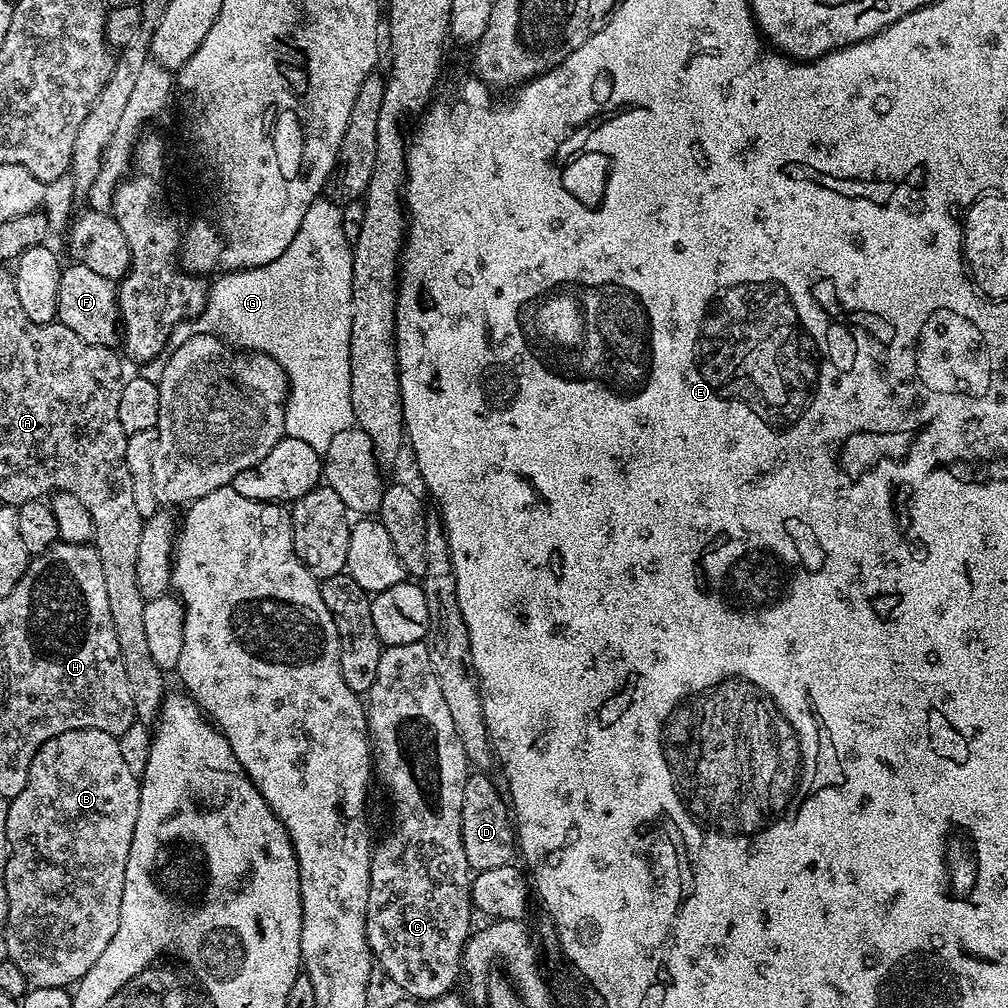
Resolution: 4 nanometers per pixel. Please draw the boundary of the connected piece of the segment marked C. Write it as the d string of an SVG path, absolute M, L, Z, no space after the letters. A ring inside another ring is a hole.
M410 642L406 646L387 646L381 651L378 658L378 678L374 678L374 686L370 686L370 690L366 693L366 715L368 717L368 735L370 743L374 749L374 772L384 783L384 788L388 791L388 796L392 799L392 832L388 832L380 840L380 845L377 843L372 849L372 865L370 866L370 890L368 891L368 905L366 906L366 938L368 939L368 948L372 952L372 959L380 968L401 988L405 997L421 1002L429 1000L437 1000L439 996L449 995L453 991L452 988L456 984L456 979L462 976L462 961L464 959L464 948L468 944L468 938L474 931L474 923L472 924L472 916L474 917L474 909L472 902L472 876L468 867L468 859L466 858L466 850L463 846L456 844L456 831L460 828L460 819L456 816L456 750L462 750L462 738L458 738L458 730L454 730L454 718L450 718L450 710L446 707L446 698L442 698L442 690L438 686L438 678L434 678L434 666L430 666L430 654L428 653L427 643Z

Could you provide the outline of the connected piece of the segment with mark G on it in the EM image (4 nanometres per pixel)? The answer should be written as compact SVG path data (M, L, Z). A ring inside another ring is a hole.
M317 198L306 210L306 218L302 218L302 226L298 226L298 234L294 234L294 242L286 246L286 251L274 262L257 268L243 268L241 272L226 272L215 277L216 281L210 284L210 312L216 320L224 319L230 335L236 339L237 349L251 350L256 354L273 356L279 364L280 369L286 373L288 378L288 399L284 409L284 431L289 436L306 442L306 446L314 446L318 453L328 449L334 434L342 434L342 430L353 427L352 403L350 402L350 306L352 305L352 244L348 242L346 234L343 233L343 218L341 216L341 205L331 204L325 198Z

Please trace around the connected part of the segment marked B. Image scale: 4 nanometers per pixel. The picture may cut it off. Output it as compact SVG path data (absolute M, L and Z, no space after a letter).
M89 728L70 730L50 738L34 754L26 787L8 801L8 861L2 878L8 899L8 917L2 930L6 956L22 970L32 988L75 985L102 958L110 938L118 934L126 862L130 842L134 842L139 805L138 774L126 766L117 737Z

